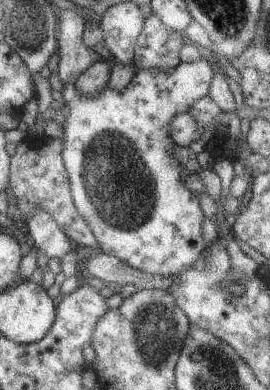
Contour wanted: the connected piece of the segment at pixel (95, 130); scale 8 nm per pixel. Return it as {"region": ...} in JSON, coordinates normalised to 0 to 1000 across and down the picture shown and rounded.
{"region":[[[744,149],[737,156],[704,164],[678,159],[637,185],[511,177],[489,213],[481,213],[478,223],[467,223],[467,231],[430,231],[400,223],[370,241],[319,246],[300,238],[296,228],[285,223],[285,213],[233,215],[230,264],[248,264],[252,272],[259,272],[259,295],[252,295],[252,303],[237,313],[233,331],[241,362],[233,403],[263,462],[263,490],[274,518],[296,549],[337,579],[348,605],[363,618],[367,636],[385,651],[433,656],[493,690],[548,700],[556,708],[652,710],[670,705],[700,687],[711,687],[722,672],[763,644],[756,608],[748,608],[748,597],[756,597],[756,587],[748,587],[748,577],[756,577],[756,541],[741,536],[741,515],[733,515],[733,500],[741,495],[704,490],[704,485],[681,474],[681,464],[674,464],[674,449],[693,449],[696,444],[681,436],[681,428],[667,426],[659,408],[641,397],[641,377],[652,369],[644,369],[630,344],[630,315],[656,292],[707,287],[707,277],[726,259],[778,244],[781,215],[796,205],[796,192],[800,187],[793,187],[785,167],[778,167],[763,151]]]}

